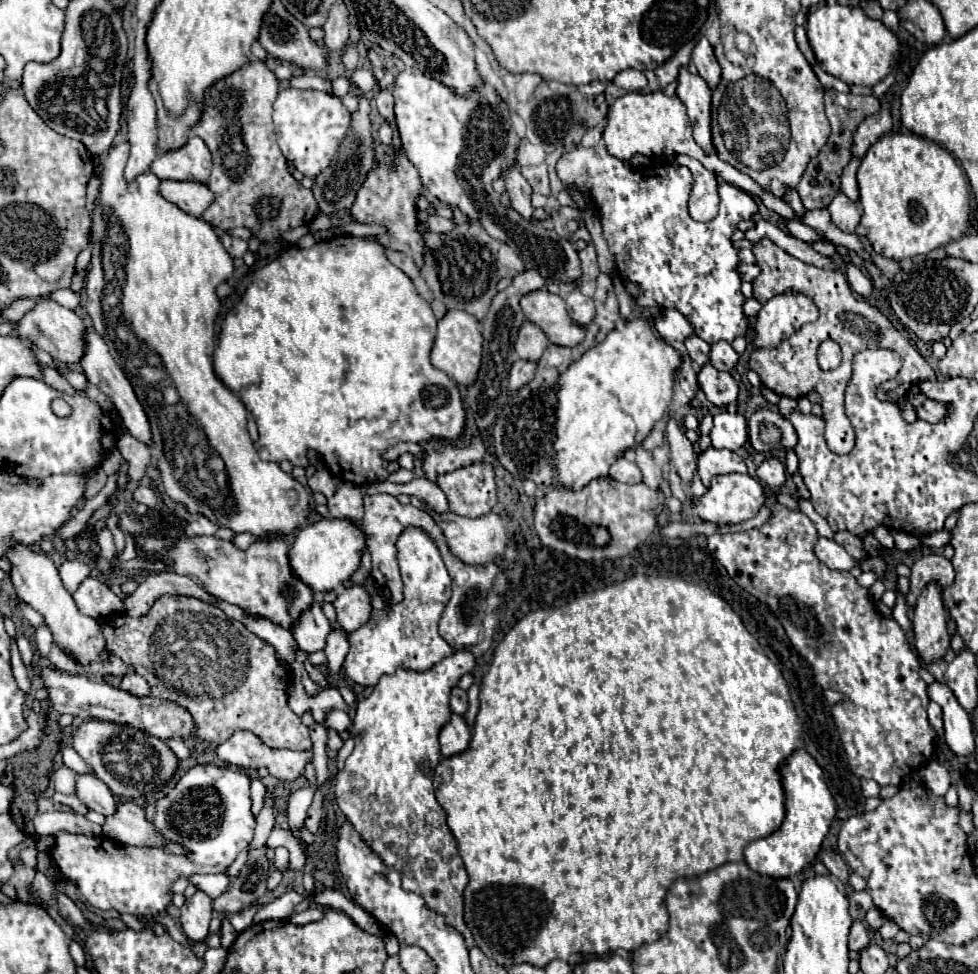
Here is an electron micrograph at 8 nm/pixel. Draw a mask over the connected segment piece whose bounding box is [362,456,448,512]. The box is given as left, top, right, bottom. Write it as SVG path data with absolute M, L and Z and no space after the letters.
M414 456L414 480L410 484L386 484L386 482L380 484L380 482L374 482L374 484L364 484L362 490L364 490L364 494L388 492L392 496L400 496L400 494L416 496L418 500L426 502L434 512L448 512L448 500L446 500L444 492L422 474L422 464L424 464L424 458Z

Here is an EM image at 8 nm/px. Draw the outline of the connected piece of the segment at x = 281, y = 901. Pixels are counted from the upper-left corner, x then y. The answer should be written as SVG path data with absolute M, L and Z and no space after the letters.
M288 890L286 894L282 894L274 902L262 906L254 914L254 922L258 924L258 922L264 922L264 920L288 920L288 916L292 914L292 908L296 904L300 904L304 898L308 898L308 896L302 894L302 892L298 892L298 890Z

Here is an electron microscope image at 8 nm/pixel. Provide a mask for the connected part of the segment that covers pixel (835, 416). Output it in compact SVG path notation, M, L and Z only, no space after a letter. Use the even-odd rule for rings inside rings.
M760 238L752 246L752 252L756 256L756 264L760 266L760 274L752 282L754 300L764 304L768 298L774 298L778 294L798 292L798 294L806 294L808 298L812 298L816 302L820 316L816 322L802 326L790 338L782 340L776 348L754 350L750 356L750 368L760 376L762 384L766 388L774 390L778 396L800 398L812 390L818 392L822 396L822 404L826 406L824 420L826 420L828 448L836 454L848 454L854 448L854 430L848 424L848 418L844 416L844 388L852 374L852 356L858 350L870 348L870 346L872 348L874 346L892 348L902 356L902 360L906 360L906 366L902 366L902 370L898 372L896 378L878 386L878 400L884 400L884 402L896 402L910 390L912 384L918 384L922 380L934 380L936 374L928 366L928 362L910 346L910 342L892 326L892 322L878 308L874 308L870 302L866 302L862 298L852 296L852 290L842 272L820 270L816 266L804 264L798 258L790 256L788 252L776 246L768 238ZM824 340L834 340L842 348L840 366L830 372L822 372L818 366L818 346Z

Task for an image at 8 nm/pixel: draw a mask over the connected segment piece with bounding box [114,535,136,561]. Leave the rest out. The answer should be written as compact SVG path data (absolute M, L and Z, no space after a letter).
M127 535L126 545L123 552L116 553L114 557L121 561L129 561L136 557L135 542L132 537Z

